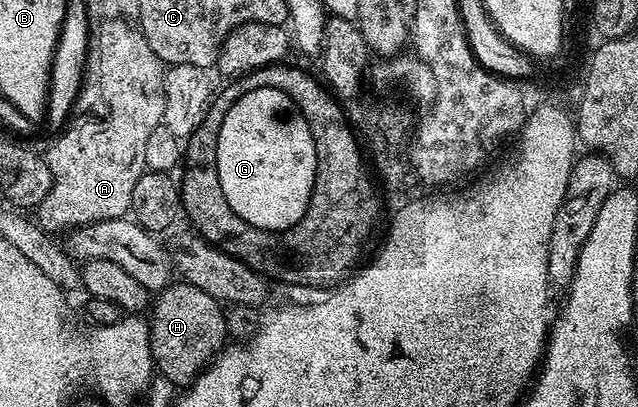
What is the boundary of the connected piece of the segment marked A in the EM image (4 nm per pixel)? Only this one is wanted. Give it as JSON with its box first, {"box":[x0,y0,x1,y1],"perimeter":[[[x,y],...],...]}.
{"box":[35,17,166,232],"perimeter":[[[112,17],[98,30],[96,27],[87,58],[87,73],[71,111],[73,119],[47,150],[53,183],[51,192],[47,192],[40,206],[36,207],[35,218],[48,232],[68,232],[75,226],[126,217],[133,204],[135,184],[139,184],[139,176],[146,173],[147,140],[151,132],[162,125],[165,116],[166,67],[157,59],[155,52],[151,52],[151,44],[147,44],[145,35],[136,25],[128,26],[124,17]]]}

